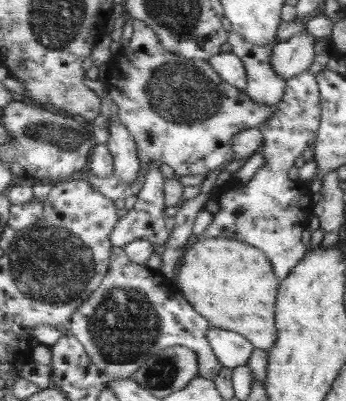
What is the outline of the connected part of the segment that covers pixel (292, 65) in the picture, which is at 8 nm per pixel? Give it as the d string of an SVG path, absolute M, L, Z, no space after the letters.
M304 29L286 42L273 46L273 67L282 78L298 76L309 70L316 56L317 39Z

